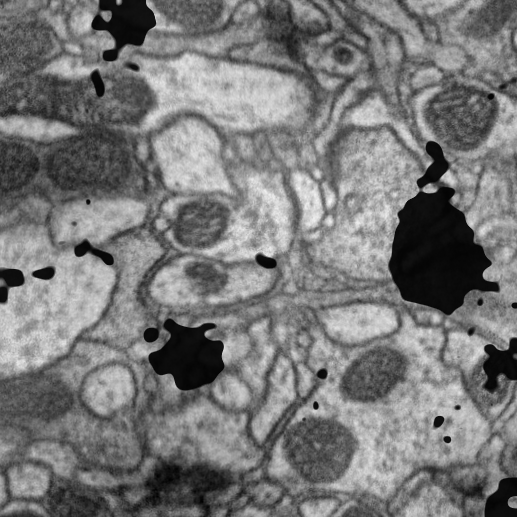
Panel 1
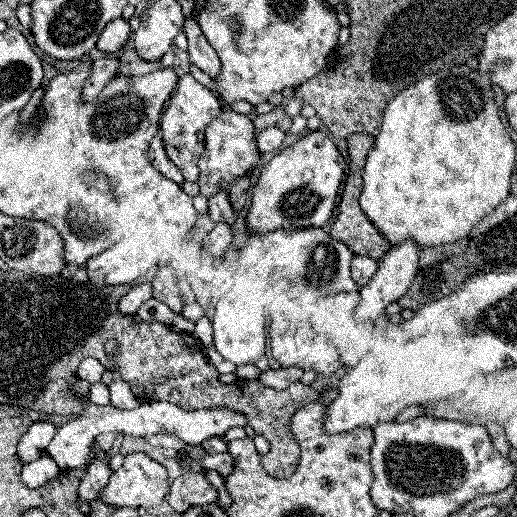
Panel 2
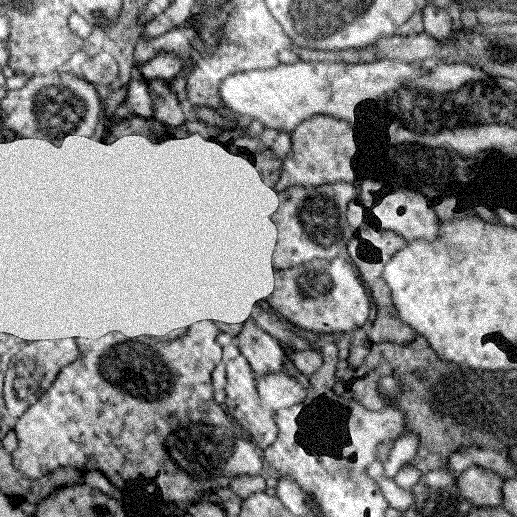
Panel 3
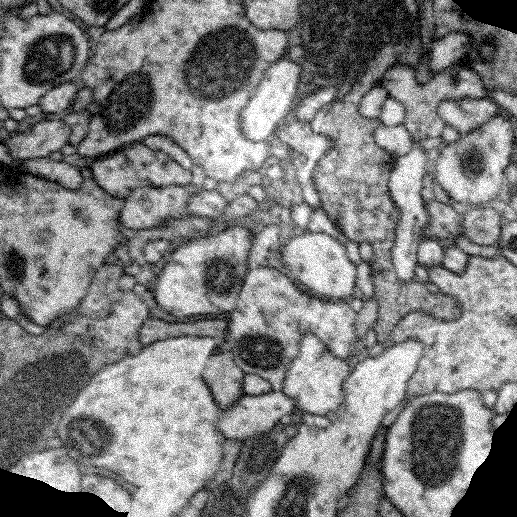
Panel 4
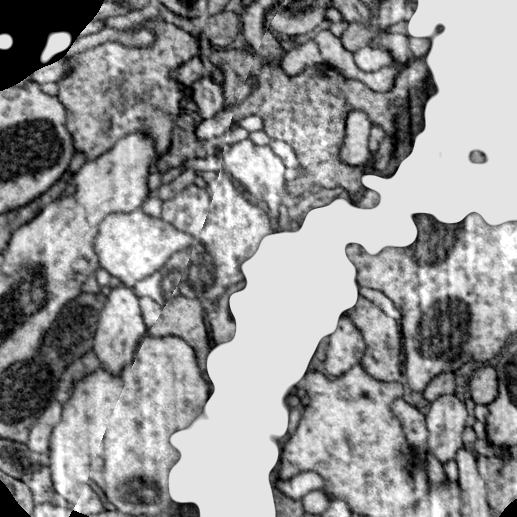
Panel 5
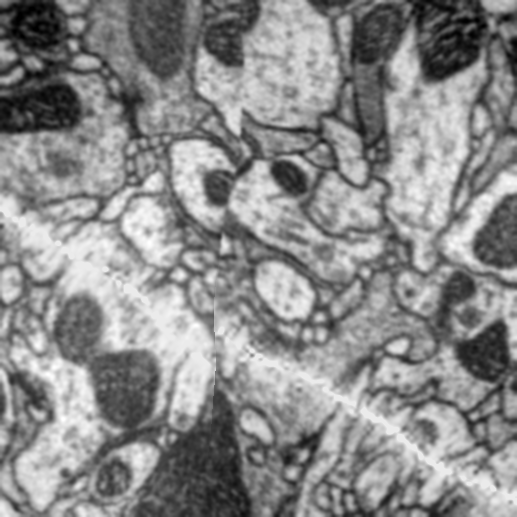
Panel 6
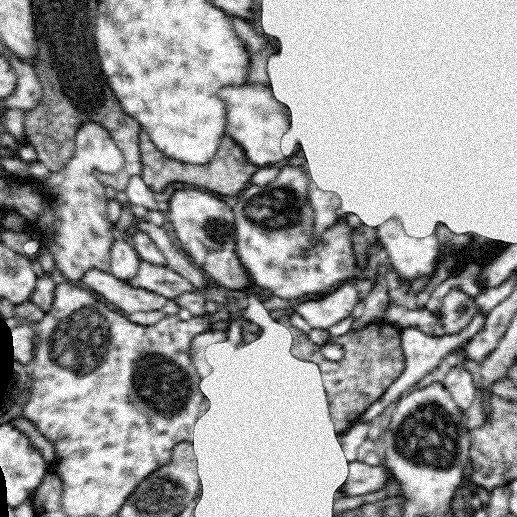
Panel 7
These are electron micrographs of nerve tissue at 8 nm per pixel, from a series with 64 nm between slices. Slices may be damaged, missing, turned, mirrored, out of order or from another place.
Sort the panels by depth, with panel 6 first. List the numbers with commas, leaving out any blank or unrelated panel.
6, 2, 4, 5, 3, 7, 1

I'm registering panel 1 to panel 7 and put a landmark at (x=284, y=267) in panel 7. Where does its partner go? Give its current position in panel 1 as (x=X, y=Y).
(x=259, y=235)

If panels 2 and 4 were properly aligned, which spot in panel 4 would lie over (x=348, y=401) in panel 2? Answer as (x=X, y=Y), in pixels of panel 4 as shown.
(x=383, y=372)

